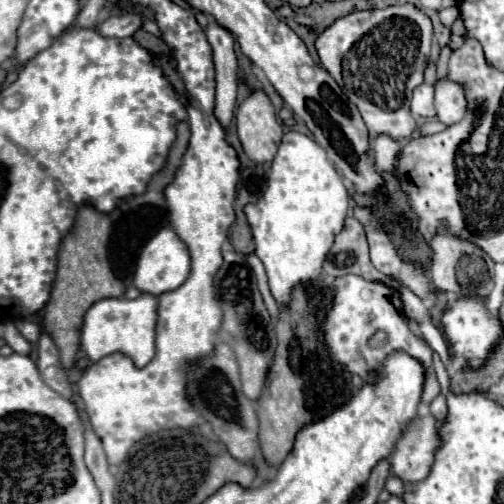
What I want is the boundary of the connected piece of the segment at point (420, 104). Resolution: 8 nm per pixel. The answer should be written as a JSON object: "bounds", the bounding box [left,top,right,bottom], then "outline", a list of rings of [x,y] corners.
{"bounds":[411,84,435,118],"outline":[[[419,84],[413,90],[413,98],[411,98],[411,112],[423,118],[433,118],[435,116],[435,106],[433,106],[433,96],[435,88],[429,84]]]}

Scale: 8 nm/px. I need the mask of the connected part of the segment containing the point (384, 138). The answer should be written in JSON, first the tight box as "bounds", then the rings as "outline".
{"bounds":[373,134,401,172],"outline":[[[379,134],[373,142],[375,150],[375,166],[381,172],[393,172],[399,164],[399,154],[401,154],[401,144],[393,140],[387,134]]]}

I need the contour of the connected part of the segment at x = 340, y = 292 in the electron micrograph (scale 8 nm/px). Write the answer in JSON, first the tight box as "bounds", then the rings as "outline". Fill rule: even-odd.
{"bounds":[323,274,439,404],"outline":[[[355,274],[335,280],[335,302],[333,302],[331,314],[327,314],[327,334],[323,334],[323,338],[327,338],[327,348],[331,350],[331,358],[339,358],[339,362],[343,362],[343,364],[347,364],[345,362],[347,350],[351,350],[349,356],[357,358],[355,368],[359,370],[363,380],[371,380],[369,370],[379,368],[379,362],[383,362],[383,358],[387,354],[391,354],[391,350],[407,350],[407,354],[411,354],[413,358],[419,358],[423,362],[423,366],[427,368],[423,404],[429,404],[439,394],[439,384],[437,384],[437,378],[435,378],[433,366],[431,366],[433,350],[423,340],[415,338],[411,334],[411,330],[407,328],[403,314],[401,314],[401,298],[395,288],[389,288],[381,282],[367,282]],[[375,332],[387,334],[387,342],[381,348],[371,348],[367,344]]]}

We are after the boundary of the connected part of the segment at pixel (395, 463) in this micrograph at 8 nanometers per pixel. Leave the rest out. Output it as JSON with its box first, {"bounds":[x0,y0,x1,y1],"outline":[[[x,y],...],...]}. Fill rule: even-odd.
{"bounds":[389,416,439,484],"outline":[[[433,416],[415,418],[397,442],[397,450],[389,462],[389,474],[409,484],[421,482],[431,470],[435,446],[439,446],[439,432]]]}

